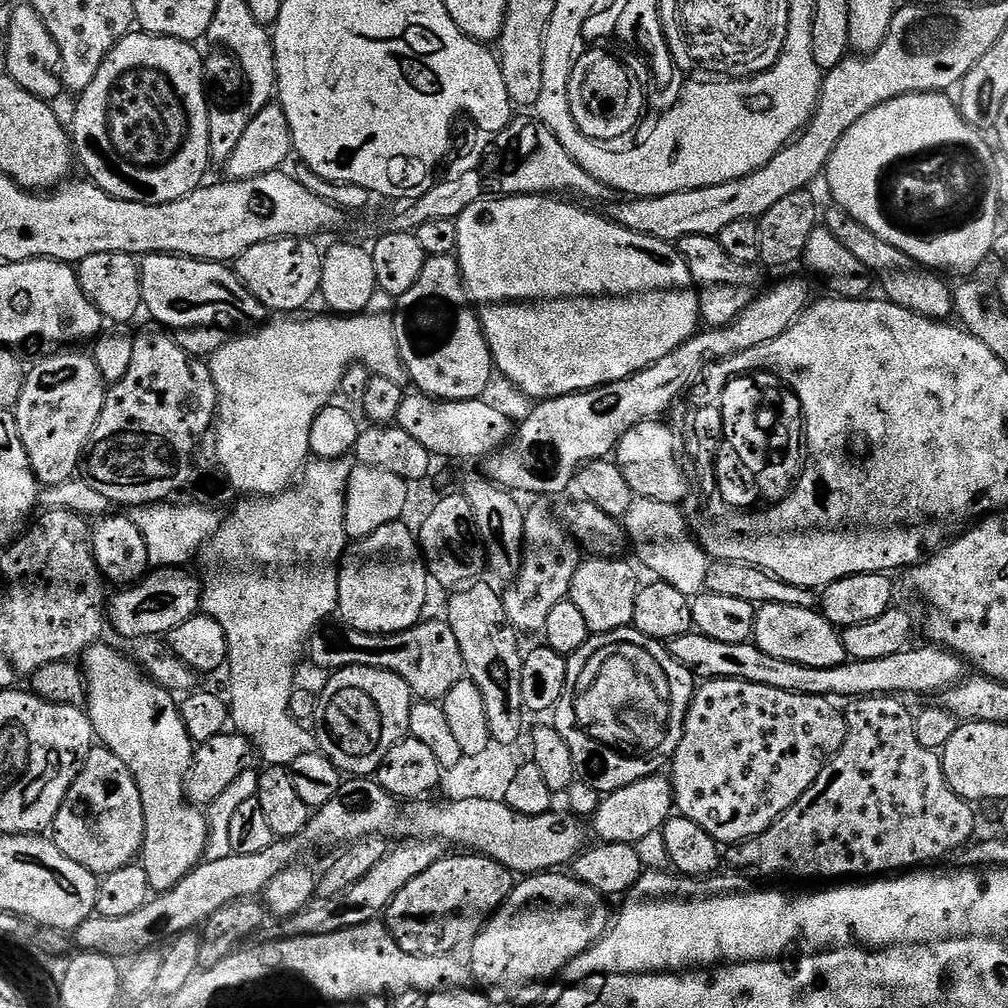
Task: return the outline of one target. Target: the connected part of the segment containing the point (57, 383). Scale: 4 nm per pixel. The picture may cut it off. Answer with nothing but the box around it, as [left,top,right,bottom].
[13,352,107,487]

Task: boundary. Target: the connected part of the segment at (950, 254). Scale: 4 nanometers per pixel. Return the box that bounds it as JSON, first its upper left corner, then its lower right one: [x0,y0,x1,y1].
[826,92,990,274]

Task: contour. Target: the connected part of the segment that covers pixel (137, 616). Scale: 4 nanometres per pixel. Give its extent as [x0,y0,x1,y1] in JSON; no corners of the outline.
[106,567,202,642]

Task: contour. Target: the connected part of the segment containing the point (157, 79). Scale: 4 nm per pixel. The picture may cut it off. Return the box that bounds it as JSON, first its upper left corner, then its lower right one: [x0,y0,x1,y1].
[70,30,210,204]

